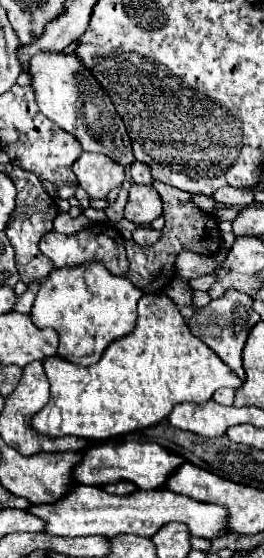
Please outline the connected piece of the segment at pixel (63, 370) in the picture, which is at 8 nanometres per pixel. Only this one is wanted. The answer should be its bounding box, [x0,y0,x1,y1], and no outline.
[31,295,241,439]

